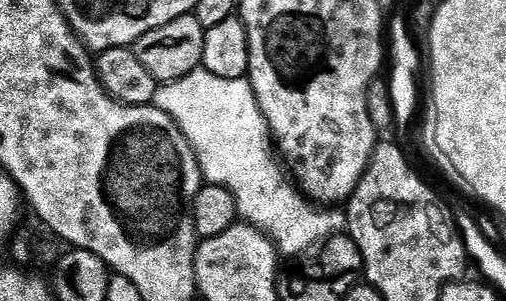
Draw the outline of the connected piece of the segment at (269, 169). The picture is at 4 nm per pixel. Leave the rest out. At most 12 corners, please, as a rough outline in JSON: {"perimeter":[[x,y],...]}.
{"perimeter":[[244,77],[158,85],[202,179],[278,255],[329,237]]}

